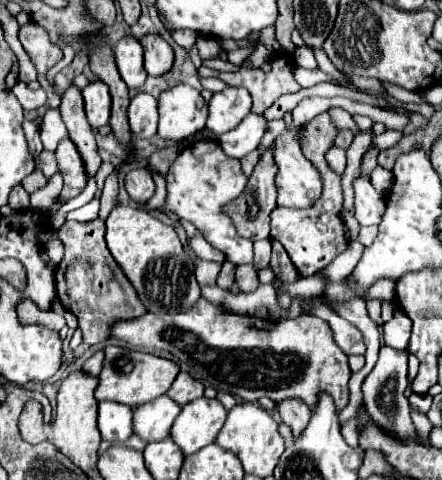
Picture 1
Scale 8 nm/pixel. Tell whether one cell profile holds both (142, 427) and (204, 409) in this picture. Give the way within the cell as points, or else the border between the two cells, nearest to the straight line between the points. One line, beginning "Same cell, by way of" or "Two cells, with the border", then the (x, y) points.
Two cells, with the border (169, 437), (172, 424), (174, 423), (174, 420), (178, 417), (181, 407)

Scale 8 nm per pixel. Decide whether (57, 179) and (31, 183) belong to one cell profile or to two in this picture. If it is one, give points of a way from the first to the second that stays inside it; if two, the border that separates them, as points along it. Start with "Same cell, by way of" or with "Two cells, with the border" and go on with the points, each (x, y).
Two cells, with the border (31, 194), (45, 187), (48, 181)

